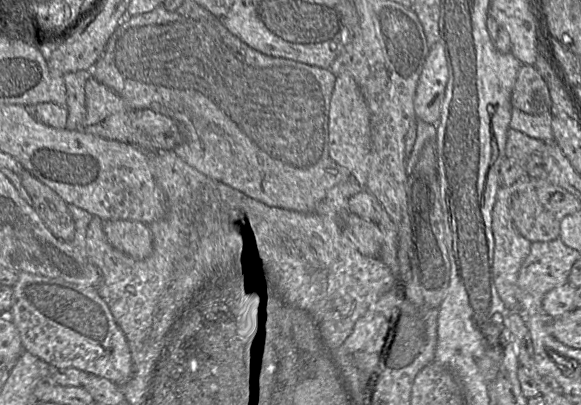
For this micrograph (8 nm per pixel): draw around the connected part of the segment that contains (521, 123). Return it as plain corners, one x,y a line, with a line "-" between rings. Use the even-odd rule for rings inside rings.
512,109
509,127
545,143
554,143
554,134
551,127
552,118
550,112
530,115
518,109

